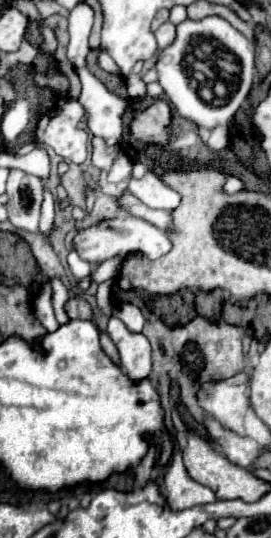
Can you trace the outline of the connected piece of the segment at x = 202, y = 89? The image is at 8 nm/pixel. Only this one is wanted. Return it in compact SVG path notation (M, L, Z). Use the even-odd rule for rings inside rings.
M208 16L202 20L186 20L182 24L178 24L178 36L174 40L172 46L164 48L158 62L156 62L156 70L158 70L158 80L160 86L164 88L164 94L168 96L170 104L178 110L178 114L190 122L194 122L200 128L206 130L214 130L218 126L230 126L236 112L240 110L240 106L244 104L244 100L250 94L252 88L252 80L254 80L254 46L250 44L250 40L246 40L246 36L242 36L230 22L226 22L224 18L218 16ZM218 82L224 82L226 94L218 96L214 86Z

